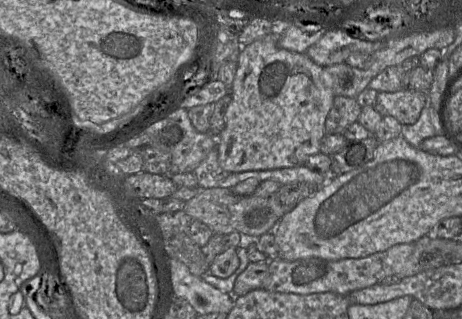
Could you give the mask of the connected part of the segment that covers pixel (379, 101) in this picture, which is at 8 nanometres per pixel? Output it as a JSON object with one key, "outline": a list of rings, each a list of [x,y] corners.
{"outline":[[[401,89],[397,92],[378,92],[374,108],[382,116],[392,116],[402,125],[417,122],[427,103],[428,92]]]}

